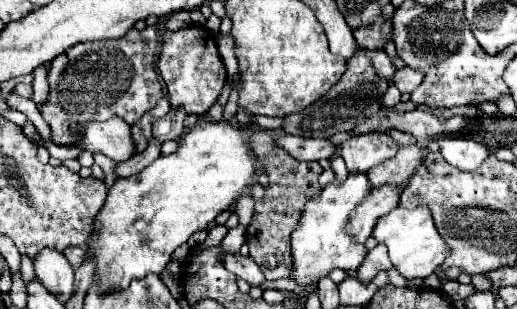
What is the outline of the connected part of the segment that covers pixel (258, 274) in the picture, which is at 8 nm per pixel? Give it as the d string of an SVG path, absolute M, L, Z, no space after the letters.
M228 255L222 259L224 265L228 269L232 269L232 273L240 279L244 279L246 283L250 283L252 287L262 287L266 283L266 277L260 269L260 265L256 265L256 261L252 261L252 257L242 257L242 255Z

